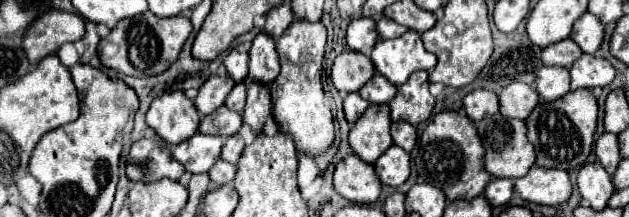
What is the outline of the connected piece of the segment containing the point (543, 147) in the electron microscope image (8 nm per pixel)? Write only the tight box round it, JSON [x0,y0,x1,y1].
[525,88,597,170]

